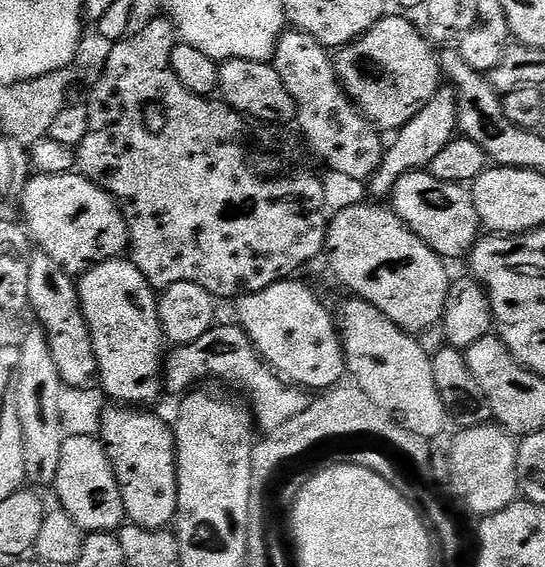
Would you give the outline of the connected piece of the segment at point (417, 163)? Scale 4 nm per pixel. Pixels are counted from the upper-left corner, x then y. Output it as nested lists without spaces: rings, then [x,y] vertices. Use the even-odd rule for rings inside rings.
[[[440,88],[434,93],[432,100],[424,103],[420,112],[416,112],[416,116],[408,120],[408,124],[404,124],[396,131],[393,135],[394,143],[391,146],[389,143],[385,147],[380,168],[368,182],[368,187],[370,186],[371,192],[375,194],[373,197],[382,200],[385,194],[386,197],[393,195],[394,185],[396,180],[400,180],[400,176],[413,170],[429,168],[432,160],[436,160],[436,156],[444,152],[444,148],[449,142],[454,141],[458,133],[458,96],[453,89]]]

